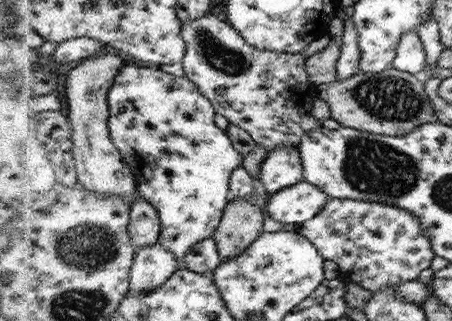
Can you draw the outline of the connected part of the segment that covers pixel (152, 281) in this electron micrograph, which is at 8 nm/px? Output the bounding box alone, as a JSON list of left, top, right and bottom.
[131,242,183,294]

